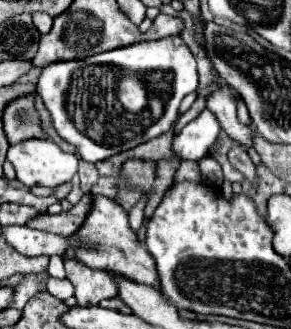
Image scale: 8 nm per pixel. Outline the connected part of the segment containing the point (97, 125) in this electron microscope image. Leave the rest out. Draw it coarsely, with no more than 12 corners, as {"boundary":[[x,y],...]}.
{"boundary":[[180,36],[42,68],[92,164],[166,134],[196,88]]}

